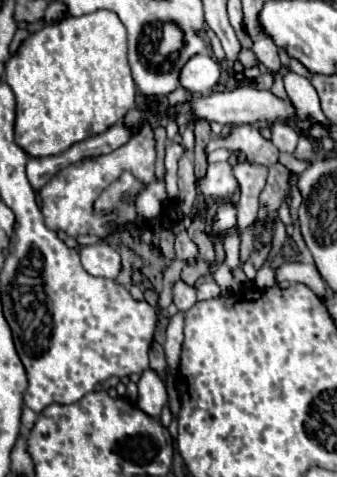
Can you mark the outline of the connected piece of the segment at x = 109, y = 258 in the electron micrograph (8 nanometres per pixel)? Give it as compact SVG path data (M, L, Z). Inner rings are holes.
M94 244L94 246L82 246L80 248L82 266L92 276L102 278L116 278L122 270L120 252L114 246L108 244Z

